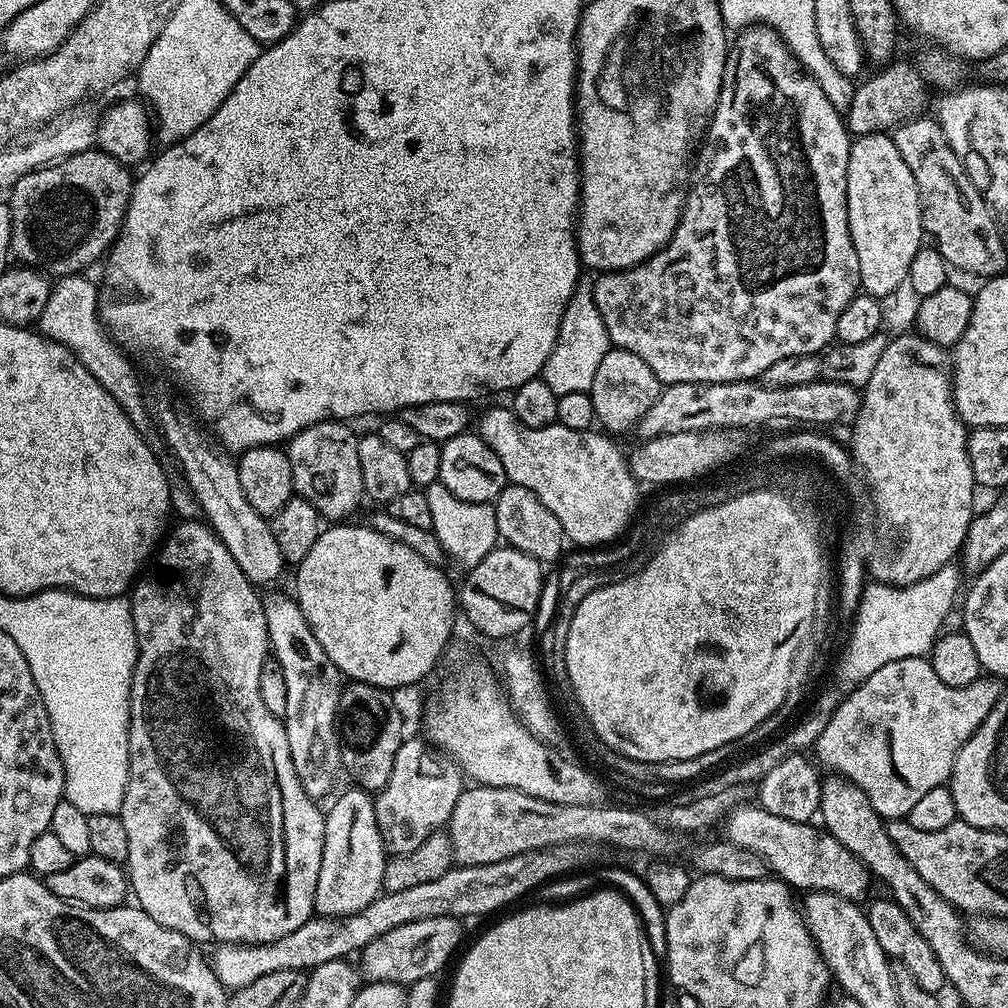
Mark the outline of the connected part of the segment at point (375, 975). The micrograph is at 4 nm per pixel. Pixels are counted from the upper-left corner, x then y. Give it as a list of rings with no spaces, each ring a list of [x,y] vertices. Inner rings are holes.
[[[443,916],[442,918],[422,918],[418,922],[406,922],[402,926],[394,926],[394,930],[386,930],[374,942],[370,942],[359,953],[358,968],[365,981],[385,980],[405,986],[418,982],[418,978],[436,976],[448,964],[452,951],[460,944],[461,921],[455,916]]]

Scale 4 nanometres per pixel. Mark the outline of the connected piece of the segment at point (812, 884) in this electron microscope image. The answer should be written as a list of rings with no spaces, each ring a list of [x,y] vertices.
[[[745,802],[727,815],[723,826],[723,835],[729,844],[754,850],[754,854],[762,857],[769,869],[793,890],[833,892],[853,902],[863,901],[868,892],[869,868],[853,852],[846,850],[838,838],[819,827],[812,828],[811,823],[790,822],[790,818],[778,818],[778,814],[770,814],[770,810]]]

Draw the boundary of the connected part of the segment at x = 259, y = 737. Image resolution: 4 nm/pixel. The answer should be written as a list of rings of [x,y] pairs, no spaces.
[[[184,518],[176,529],[165,535],[154,556],[156,569],[145,575],[131,589],[132,617],[136,643],[140,649],[136,669],[132,675],[132,722],[128,726],[128,785],[118,813],[126,834],[130,837],[130,854],[126,861],[126,875],[134,893],[135,903],[154,922],[162,922],[170,930],[178,930],[189,940],[212,940],[216,944],[269,944],[294,934],[298,926],[313,919],[316,907],[318,870],[322,870],[324,849],[324,818],[321,805],[306,794],[290,754],[288,732],[284,720],[266,710],[258,678],[262,666],[270,656],[264,602],[257,585],[242,574],[242,566],[234,562],[234,554],[226,550],[220,537],[207,523],[196,518]]]

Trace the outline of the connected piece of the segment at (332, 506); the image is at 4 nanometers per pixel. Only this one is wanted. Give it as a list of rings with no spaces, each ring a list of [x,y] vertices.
[[[323,420],[309,428],[302,429],[298,435],[287,441],[286,451],[290,458],[290,474],[295,495],[301,496],[320,511],[321,517],[328,522],[344,522],[360,500],[365,499],[362,486],[362,465],[358,462],[358,442],[360,436],[352,433],[353,425],[343,420]]]

